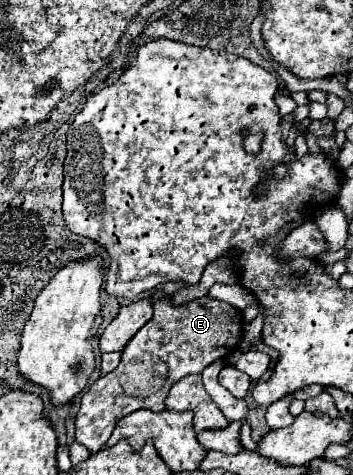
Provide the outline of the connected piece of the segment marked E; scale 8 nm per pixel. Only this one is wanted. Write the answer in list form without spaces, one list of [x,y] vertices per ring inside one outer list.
[[[172,295],[158,299],[154,303],[154,317],[128,341],[120,365],[112,373],[102,375],[82,397],[76,415],[76,441],[90,453],[100,451],[124,415],[138,409],[164,411],[168,391],[178,379],[202,373],[212,361],[224,359],[240,347],[242,323],[242,313],[236,307],[210,297],[182,305],[174,305]]]

